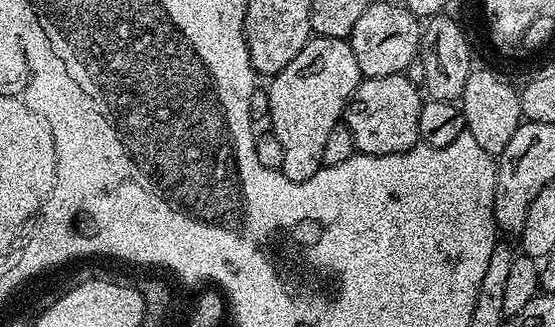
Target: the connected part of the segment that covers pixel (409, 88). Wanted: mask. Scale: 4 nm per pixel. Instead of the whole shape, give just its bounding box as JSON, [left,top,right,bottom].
[344,73,423,154]

